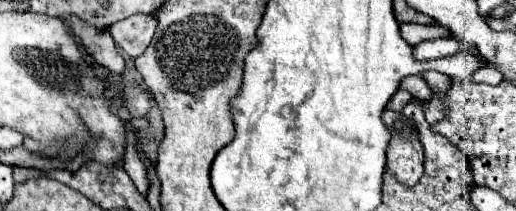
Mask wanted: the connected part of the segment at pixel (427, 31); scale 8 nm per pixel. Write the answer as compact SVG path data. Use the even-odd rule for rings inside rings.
M400 23L400 35L404 41L408 41L412 47L428 41L428 39L438 39L446 37L448 31L440 25L410 25L410 23Z

